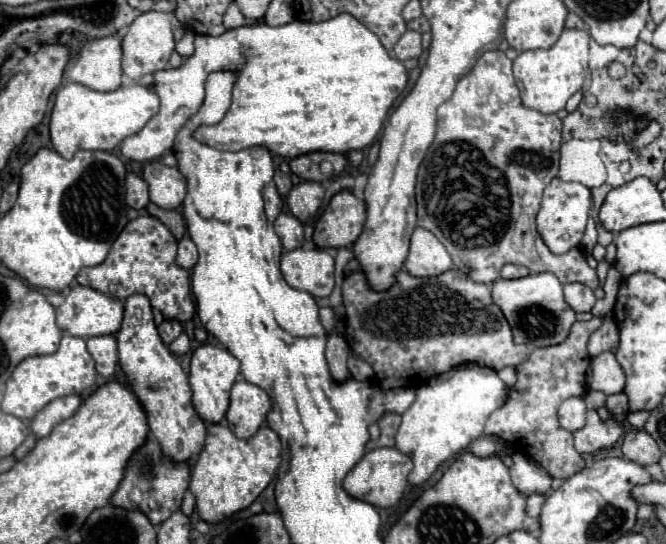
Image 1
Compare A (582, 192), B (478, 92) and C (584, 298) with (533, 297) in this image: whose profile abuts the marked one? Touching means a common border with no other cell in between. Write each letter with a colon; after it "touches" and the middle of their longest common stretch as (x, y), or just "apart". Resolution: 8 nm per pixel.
A: apart
B: touches (550, 273)
C: touches (569, 305)

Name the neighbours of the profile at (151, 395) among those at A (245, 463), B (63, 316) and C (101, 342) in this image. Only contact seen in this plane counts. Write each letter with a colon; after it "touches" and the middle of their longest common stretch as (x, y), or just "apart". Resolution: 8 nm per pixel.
A: touches (204, 442)
B: touches (122, 316)
C: touches (117, 353)

